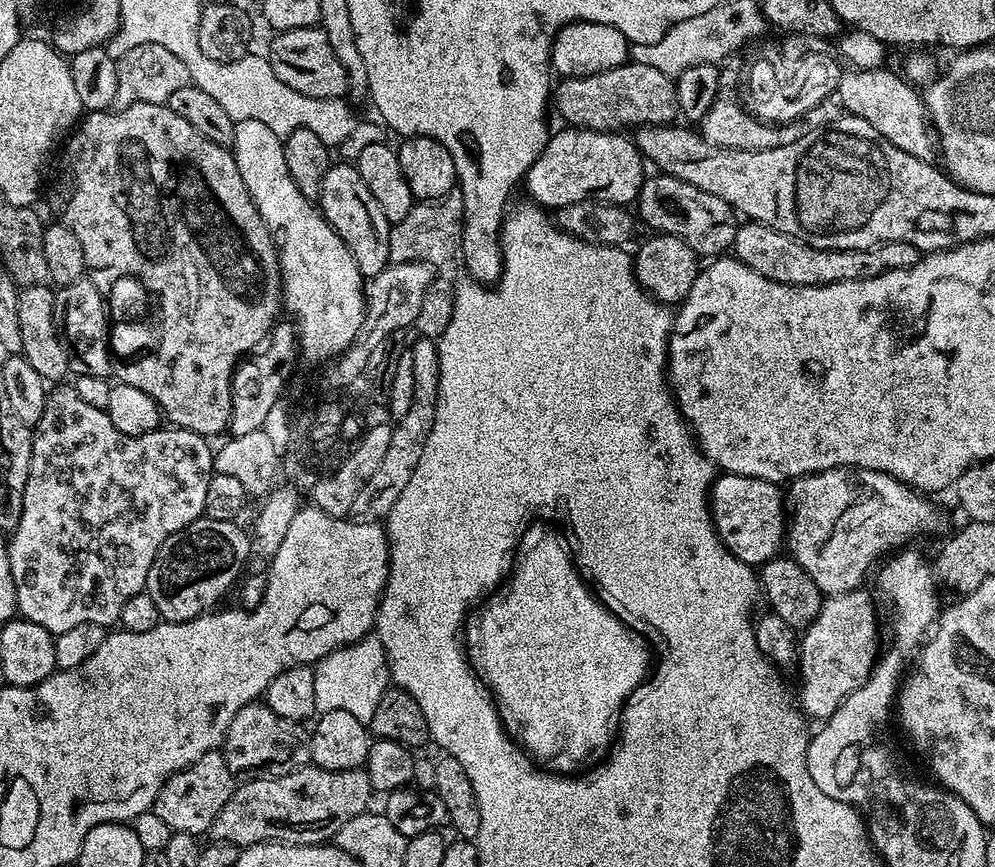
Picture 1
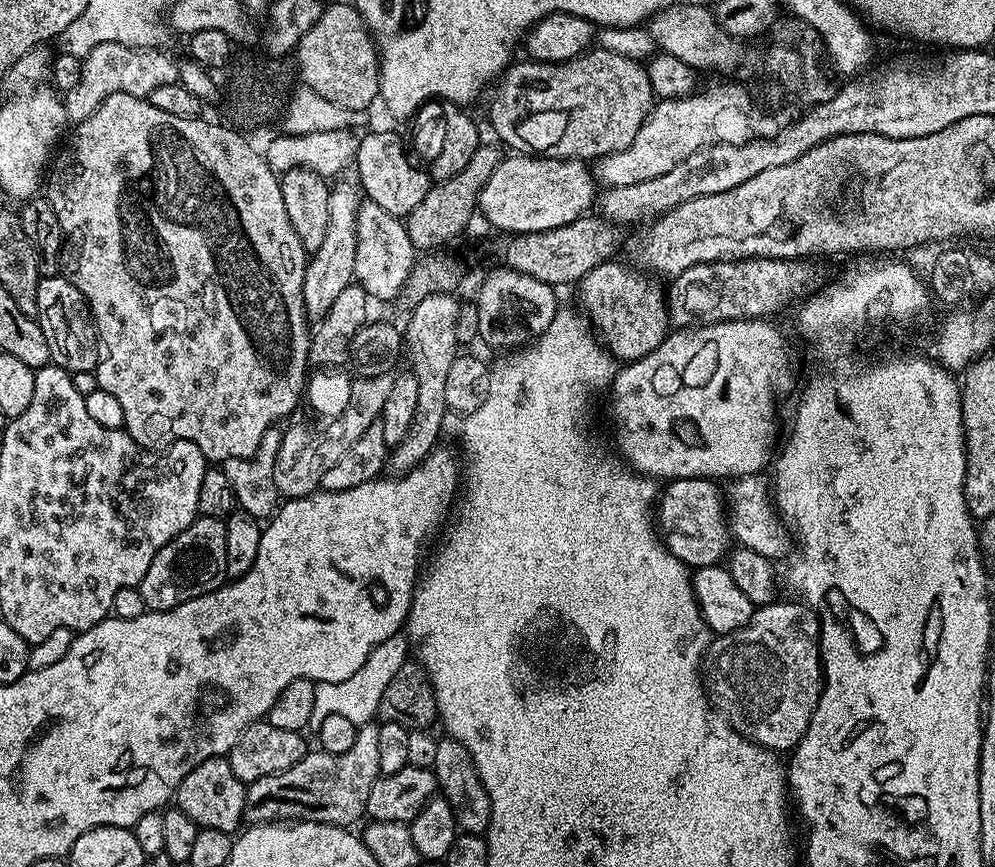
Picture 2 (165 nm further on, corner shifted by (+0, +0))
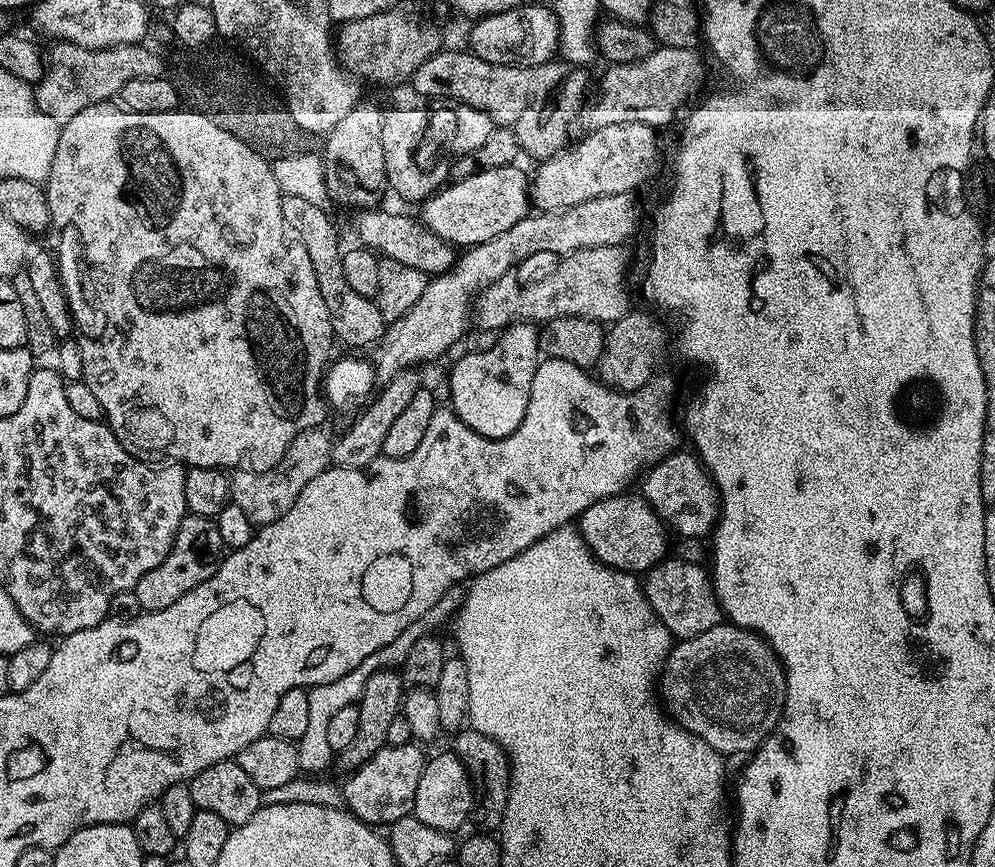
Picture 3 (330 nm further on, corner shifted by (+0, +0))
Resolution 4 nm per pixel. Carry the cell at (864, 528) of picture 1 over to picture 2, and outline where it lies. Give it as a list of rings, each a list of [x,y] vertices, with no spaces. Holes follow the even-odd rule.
[[[763,475],[735,477],[727,481],[722,495],[726,501],[728,530],[737,545],[754,550],[773,562],[783,561],[793,551],[793,537],[770,499],[770,484]]]

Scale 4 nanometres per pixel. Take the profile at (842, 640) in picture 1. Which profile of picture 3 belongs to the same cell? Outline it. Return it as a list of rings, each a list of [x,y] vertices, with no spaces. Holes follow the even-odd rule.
[[[721,622],[694,638],[673,643],[672,650],[668,653],[668,660],[664,664],[664,667],[660,669],[658,692],[662,700],[664,696],[665,701],[663,700],[663,703],[666,705],[671,719],[677,721],[680,727],[684,728],[690,734],[702,738],[702,742],[709,744],[716,752],[731,758],[735,752],[745,752],[745,754],[755,752],[776,731],[776,724],[780,720],[780,715],[784,712],[784,678],[784,665],[780,663],[779,656],[773,652],[767,640],[759,632],[752,632],[748,628],[739,628],[737,624],[731,622]]]

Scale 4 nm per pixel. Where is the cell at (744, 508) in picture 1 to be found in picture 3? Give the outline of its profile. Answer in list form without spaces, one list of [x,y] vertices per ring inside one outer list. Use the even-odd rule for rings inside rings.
[[[628,495],[607,496],[594,502],[594,506],[587,508],[578,517],[578,531],[586,546],[592,549],[593,556],[601,560],[607,568],[646,574],[669,555],[670,542],[668,546],[668,540],[664,537],[664,521],[643,495]]]

